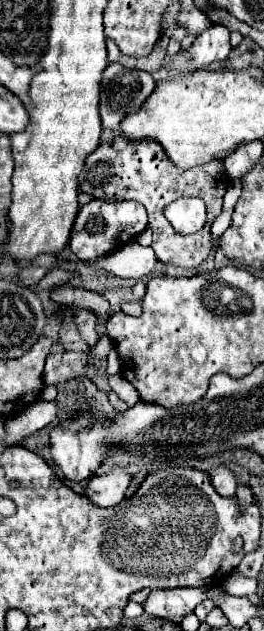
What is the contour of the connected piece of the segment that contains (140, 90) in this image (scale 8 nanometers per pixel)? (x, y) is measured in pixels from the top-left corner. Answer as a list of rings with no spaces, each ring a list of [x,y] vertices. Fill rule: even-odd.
[[[110,63],[104,71],[100,91],[102,127],[116,129],[126,113],[134,113],[142,101],[146,101],[146,97],[154,91],[154,85],[156,81],[148,71]]]

